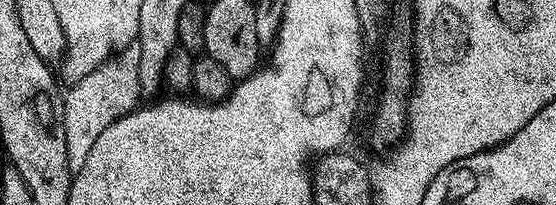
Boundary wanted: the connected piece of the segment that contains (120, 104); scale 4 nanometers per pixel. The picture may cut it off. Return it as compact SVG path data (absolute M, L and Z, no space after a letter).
M139 42L117 51L102 65L94 69L94 73L86 73L86 77L75 80L72 87L63 96L64 128L66 129L66 157L68 167L76 172L86 165L86 156L94 141L102 134L102 129L122 117L126 113L136 110L142 99L140 82L138 81L138 63L142 61Z

